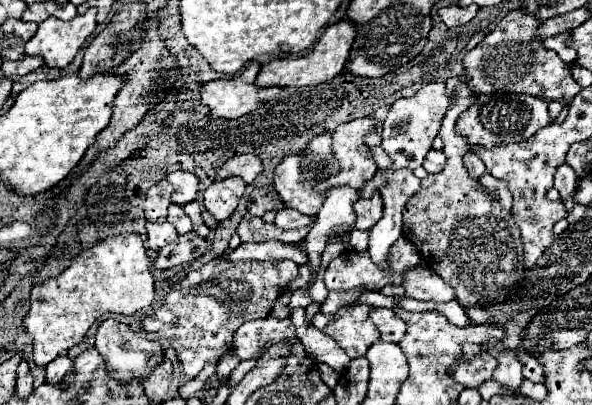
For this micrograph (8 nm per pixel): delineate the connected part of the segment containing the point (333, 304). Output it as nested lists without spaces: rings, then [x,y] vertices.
[[[356,289],[354,293],[334,293],[334,291],[330,291],[330,295],[328,295],[326,301],[322,303],[320,311],[322,311],[322,313],[338,311],[338,309],[342,309],[344,305],[350,305],[362,291],[364,291],[364,289]]]

